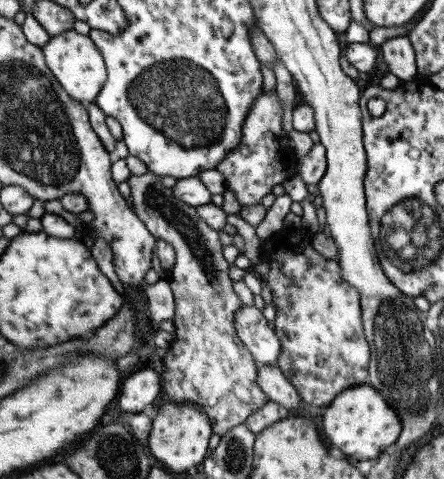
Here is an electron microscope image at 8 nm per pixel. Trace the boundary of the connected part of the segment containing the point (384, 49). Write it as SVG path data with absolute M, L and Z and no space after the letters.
M407 36L393 37L382 42L378 48L388 72L400 80L416 75L414 50Z

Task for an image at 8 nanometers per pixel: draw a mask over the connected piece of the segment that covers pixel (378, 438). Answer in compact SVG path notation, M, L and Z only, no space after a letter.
M365 383L338 392L335 398L322 408L321 428L331 446L339 448L347 458L351 458L351 462L359 462L375 458L385 446L393 444L397 440L401 424L379 391Z

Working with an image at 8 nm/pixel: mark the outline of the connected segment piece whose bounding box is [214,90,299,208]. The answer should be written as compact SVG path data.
M261 91L249 107L241 125L241 146L233 148L214 168L226 180L226 188L235 195L240 208L260 202L275 184L296 174L298 160L291 151L288 132L281 127L281 106L275 91Z

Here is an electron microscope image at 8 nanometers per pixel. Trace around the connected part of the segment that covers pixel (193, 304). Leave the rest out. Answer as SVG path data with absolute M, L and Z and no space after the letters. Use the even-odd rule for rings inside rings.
M146 172L141 177L129 175L126 182L130 188L129 205L143 226L156 239L168 242L174 250L174 263L167 272L167 282L172 292L174 313L173 322L175 338L170 347L161 355L165 372L160 375L160 389L163 389L167 400L173 403L189 401L197 405L207 416L211 424L212 434L221 436L227 430L244 423L251 414L268 400L265 393L257 386L257 365L243 343L237 338L234 329L234 312L241 306L231 282L227 277L230 264L221 254L222 244L218 239L218 231L211 230L196 213L195 207L181 202L173 196L170 188L163 187L159 177Z

